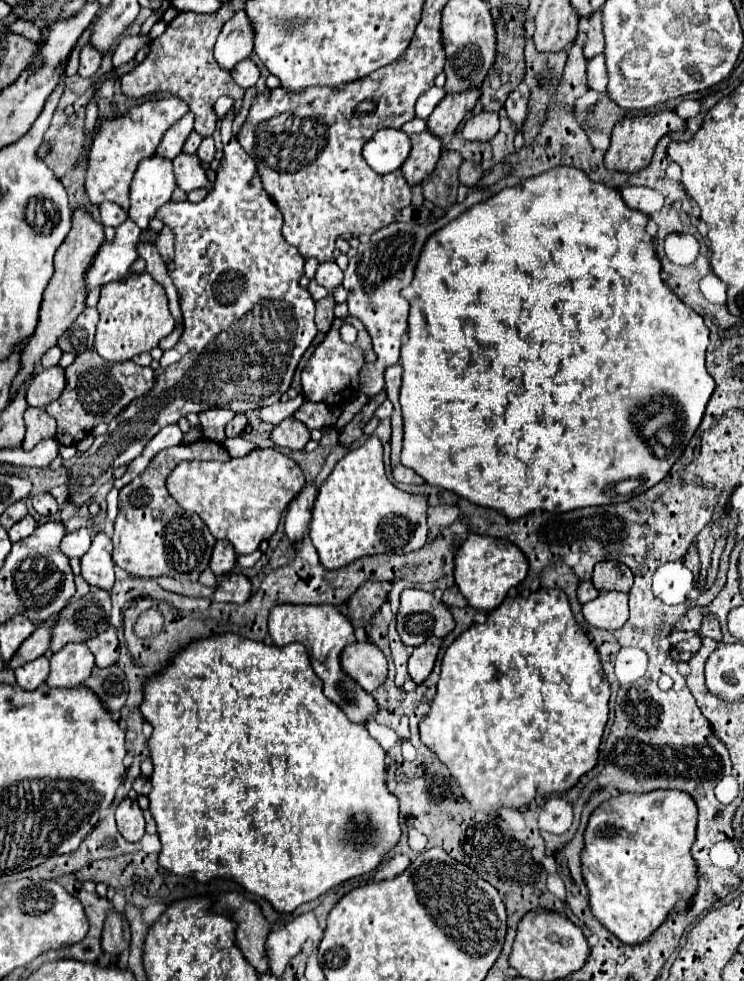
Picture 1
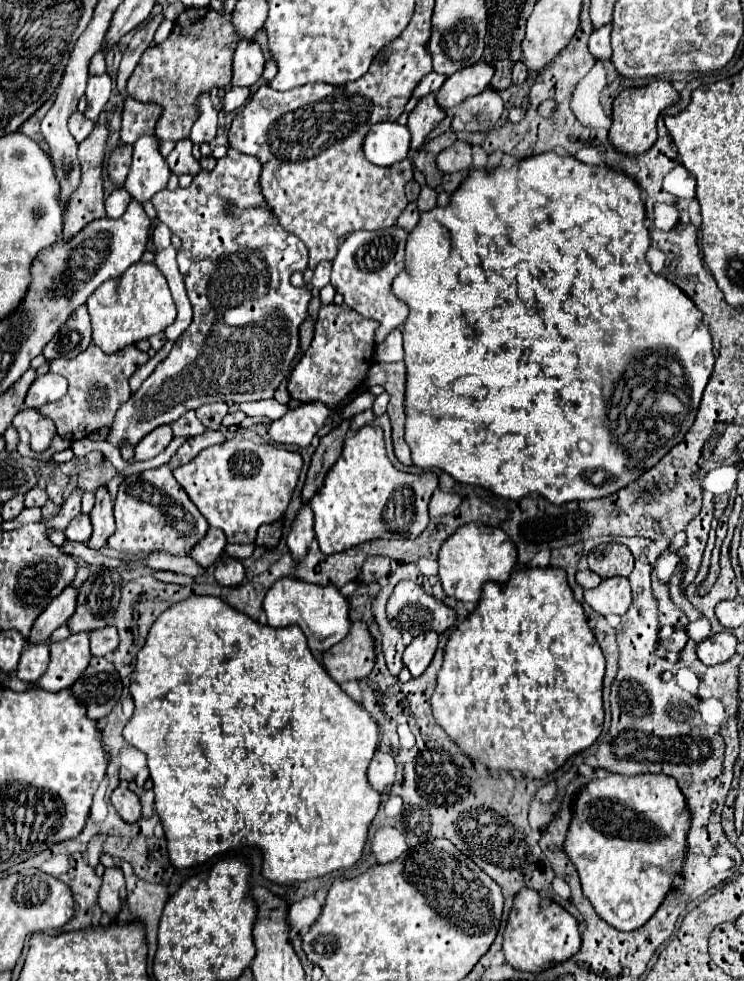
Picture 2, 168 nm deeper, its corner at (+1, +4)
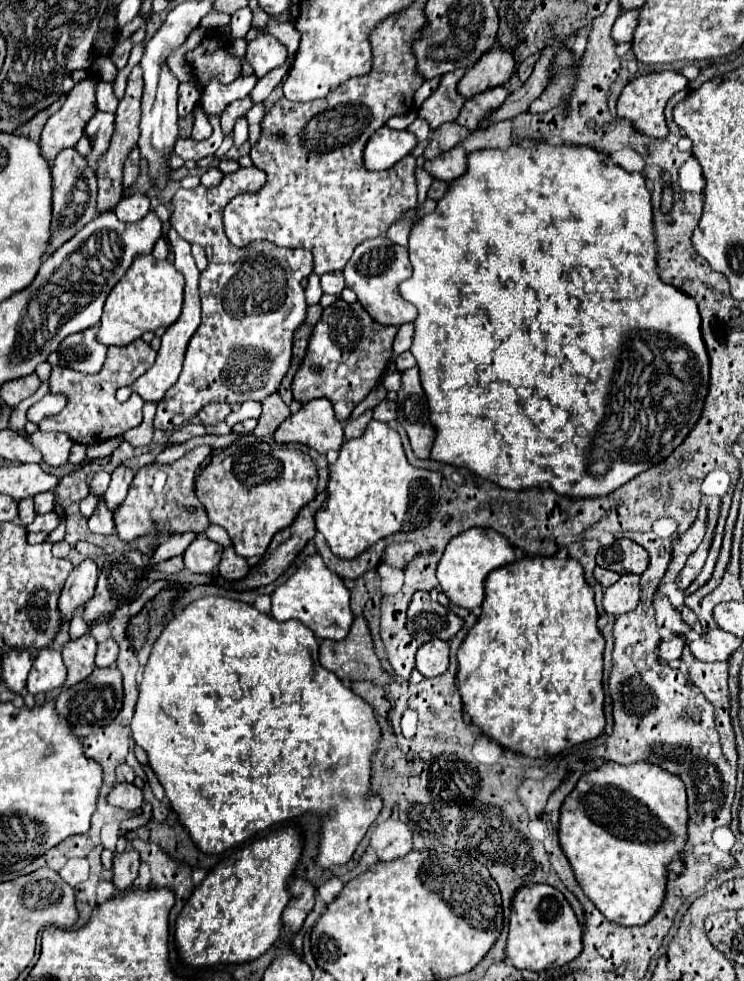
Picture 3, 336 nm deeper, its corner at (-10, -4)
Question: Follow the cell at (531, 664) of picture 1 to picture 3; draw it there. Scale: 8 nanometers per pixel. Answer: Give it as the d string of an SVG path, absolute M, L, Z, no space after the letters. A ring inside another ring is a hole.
M523 558L513 562L511 566L503 566L499 570L493 570L493 574L485 580L485 602L481 606L481 616L477 624L469 630L467 638L463 640L459 652L457 652L457 690L461 696L461 704L471 720L479 728L479 732L491 740L495 740L501 748L529 756L529 758L553 758L561 754L565 748L589 742L599 738L605 732L605 690L603 690L603 648L605 640L597 628L597 610L593 602L593 588L583 578L583 568L577 560L565 558Z

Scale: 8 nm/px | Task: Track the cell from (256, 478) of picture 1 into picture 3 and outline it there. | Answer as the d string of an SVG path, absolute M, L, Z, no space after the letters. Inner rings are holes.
M235 442L221 450L195 478L195 494L203 502L211 524L227 530L233 540L233 548L243 558L263 556L273 534L287 528L299 514L299 510L315 498L317 472L309 454L295 448L269 446L267 442L251 442L249 446Z

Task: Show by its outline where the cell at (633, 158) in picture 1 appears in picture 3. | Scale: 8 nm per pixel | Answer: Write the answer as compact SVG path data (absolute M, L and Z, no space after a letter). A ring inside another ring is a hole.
M657 72L657 74L639 76L623 88L623 92L617 100L617 116L627 118L637 132L657 138L657 140L663 140L669 134L665 116L663 116L665 104L671 100L671 96L675 96L677 92L681 92L685 88L687 88L687 80L685 80L685 76L681 76L677 72Z

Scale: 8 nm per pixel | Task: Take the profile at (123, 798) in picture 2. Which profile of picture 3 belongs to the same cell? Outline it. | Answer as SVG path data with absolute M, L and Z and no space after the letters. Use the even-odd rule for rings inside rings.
M115 784L107 796L107 802L123 810L139 810L143 806L143 792L135 784Z

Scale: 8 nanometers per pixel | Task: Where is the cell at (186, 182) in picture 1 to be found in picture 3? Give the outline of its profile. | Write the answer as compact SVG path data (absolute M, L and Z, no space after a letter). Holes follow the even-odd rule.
M197 108L195 112L197 112L197 114L195 114L195 124L193 124L193 134L191 134L191 138L197 140L197 142L201 142L201 140L207 140L207 138L211 136L213 128L211 128L207 116L203 114L203 108Z

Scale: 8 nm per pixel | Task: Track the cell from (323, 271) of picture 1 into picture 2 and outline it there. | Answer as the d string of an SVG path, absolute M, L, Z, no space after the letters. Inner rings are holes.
M320 262L320 264L314 268L312 286L324 288L324 286L330 282L330 270L332 270L332 264L330 264L330 262Z

